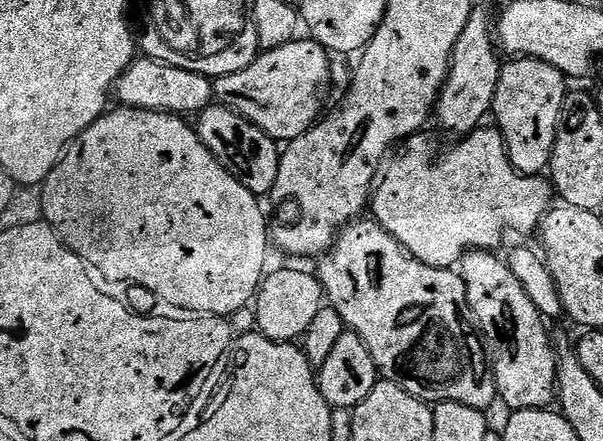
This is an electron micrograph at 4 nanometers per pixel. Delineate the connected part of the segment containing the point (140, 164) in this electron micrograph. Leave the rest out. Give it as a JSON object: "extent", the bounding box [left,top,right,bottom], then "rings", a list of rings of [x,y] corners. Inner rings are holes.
{"extent":[41,109,271,314],"rings":[[[110,109],[90,124],[45,179],[45,195],[41,198],[41,206],[45,209],[44,221],[56,230],[63,241],[77,246],[77,250],[81,250],[89,262],[97,262],[105,274],[113,274],[113,278],[137,278],[137,282],[153,286],[157,294],[165,294],[165,298],[169,298],[169,302],[177,302],[177,306],[193,306],[193,310],[230,310],[233,314],[250,305],[256,299],[261,279],[267,273],[265,257],[271,251],[271,230],[267,225],[267,214],[261,211],[257,203],[260,202],[258,195],[243,188],[243,184],[239,184],[239,180],[231,176],[231,172],[227,172],[219,160],[215,160],[196,129],[190,123],[188,126],[184,117],[150,110],[116,109]]]}

